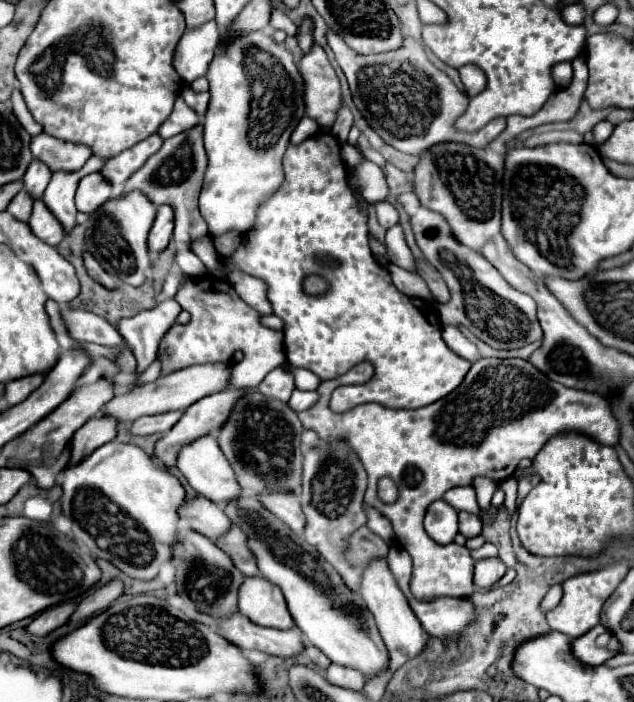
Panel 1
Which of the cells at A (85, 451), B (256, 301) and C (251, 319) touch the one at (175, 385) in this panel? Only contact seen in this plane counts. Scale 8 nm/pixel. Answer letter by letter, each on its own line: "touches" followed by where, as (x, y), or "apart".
A: touches (109, 417)
B: apart
C: touches (202, 364)

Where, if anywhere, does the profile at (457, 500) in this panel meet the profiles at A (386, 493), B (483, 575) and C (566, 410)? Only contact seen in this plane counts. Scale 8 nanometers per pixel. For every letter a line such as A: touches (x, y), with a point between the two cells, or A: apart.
A: apart
B: apart
C: touches (456, 486)

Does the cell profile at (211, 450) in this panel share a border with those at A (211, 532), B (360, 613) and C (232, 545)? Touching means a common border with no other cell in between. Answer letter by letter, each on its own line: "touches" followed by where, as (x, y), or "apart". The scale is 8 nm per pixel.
A: touches (211, 501)
B: touches (235, 501)
C: apart

